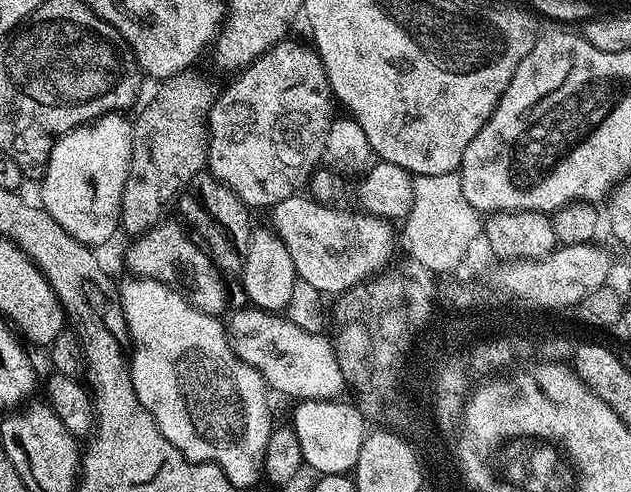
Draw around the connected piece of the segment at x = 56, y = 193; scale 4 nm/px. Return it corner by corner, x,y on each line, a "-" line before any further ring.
108,115
98,117
86,125
79,125
75,129
70,129
58,138
55,146
51,148
51,154
47,160
47,169
41,178
43,184
43,201
42,208
46,209
61,227
73,239
77,239
82,245
100,247
111,236
114,235
115,229
120,228
121,222
121,195
127,186
127,176
131,166
131,126
130,120
126,121
123,115

